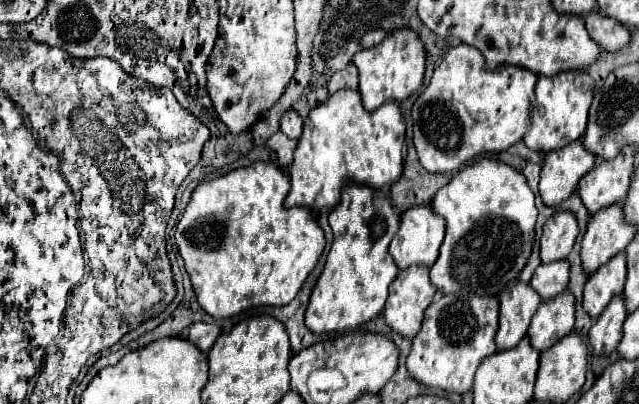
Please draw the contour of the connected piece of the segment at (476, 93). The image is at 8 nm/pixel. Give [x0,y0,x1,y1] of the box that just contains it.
[413,45,537,173]

